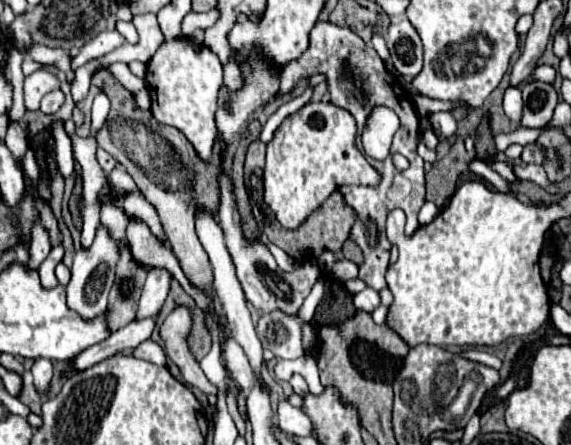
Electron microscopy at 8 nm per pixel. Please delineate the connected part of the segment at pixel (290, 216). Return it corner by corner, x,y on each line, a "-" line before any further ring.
328,100
308,102
280,124
266,146
264,200
284,228
296,230
302,226
302,222
344,184
378,186
382,176
368,164
366,156
356,150
354,136
354,116

